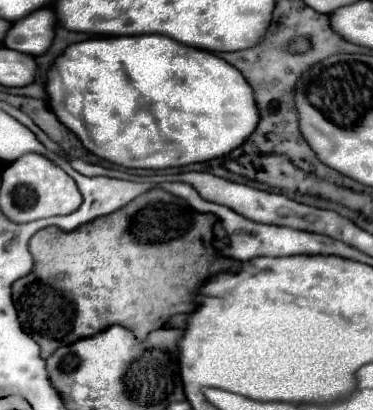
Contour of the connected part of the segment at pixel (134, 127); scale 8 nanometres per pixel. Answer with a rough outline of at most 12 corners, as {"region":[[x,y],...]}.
{"region":[[162,34],[76,42],[46,92],[124,168],[180,168],[260,122],[226,60]]}

